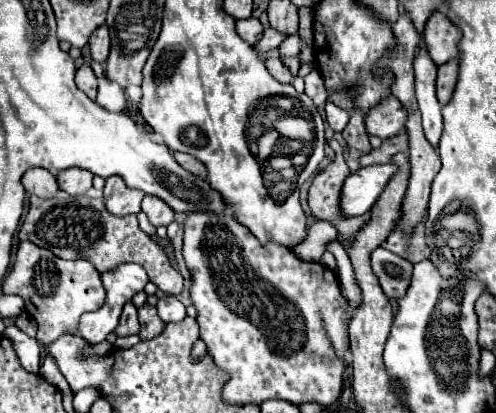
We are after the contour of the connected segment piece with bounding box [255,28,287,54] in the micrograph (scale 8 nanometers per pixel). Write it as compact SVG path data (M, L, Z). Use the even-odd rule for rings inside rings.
M267 28L265 34L263 34L263 38L261 38L261 42L255 46L255 50L257 50L259 54L263 54L263 52L267 52L267 50L271 50L271 48L279 48L279 44L281 44L285 38L287 38L285 32Z

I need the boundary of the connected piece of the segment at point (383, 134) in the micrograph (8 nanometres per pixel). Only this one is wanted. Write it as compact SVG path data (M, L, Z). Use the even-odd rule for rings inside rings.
M393 96L383 98L365 116L365 128L369 136L379 136L383 140L399 134L405 128L405 110L401 102Z

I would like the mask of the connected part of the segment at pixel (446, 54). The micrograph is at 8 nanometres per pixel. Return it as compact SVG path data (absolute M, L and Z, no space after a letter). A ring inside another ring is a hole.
M435 12L425 24L423 40L427 44L427 52L431 60L437 66L459 56L459 48L457 48L459 38L461 38L461 32L441 12Z

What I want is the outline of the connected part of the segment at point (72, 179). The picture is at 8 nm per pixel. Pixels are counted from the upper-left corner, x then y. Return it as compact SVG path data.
M69 168L57 174L57 182L59 182L59 188L69 196L81 196L91 188L93 174L81 168Z

